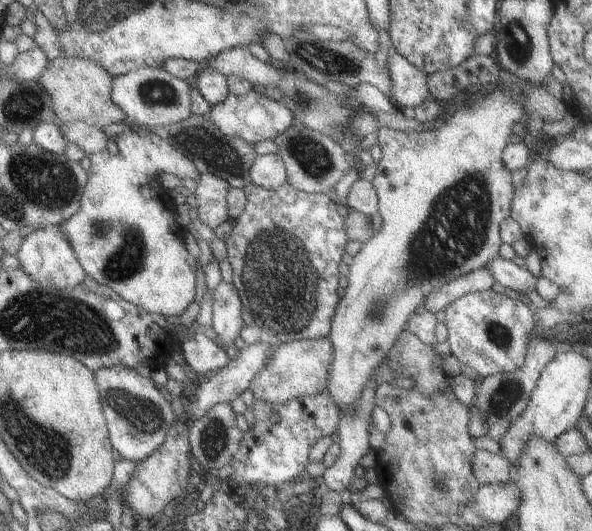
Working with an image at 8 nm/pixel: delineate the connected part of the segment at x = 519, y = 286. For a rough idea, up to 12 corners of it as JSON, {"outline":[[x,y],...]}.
{"outline":[[493,257],[483,268],[495,282],[522,297],[536,278],[508,259]]}

